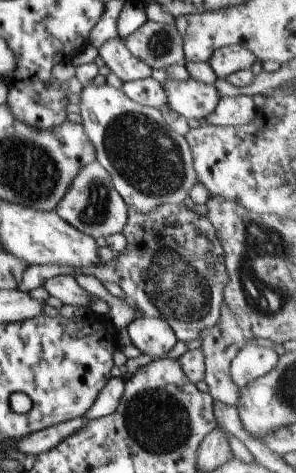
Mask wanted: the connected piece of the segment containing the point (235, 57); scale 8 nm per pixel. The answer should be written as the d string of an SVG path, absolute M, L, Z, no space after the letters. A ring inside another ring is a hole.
M240 44L228 45L216 49L208 59L208 65L218 78L227 78L232 73L244 69L251 69L257 57Z

